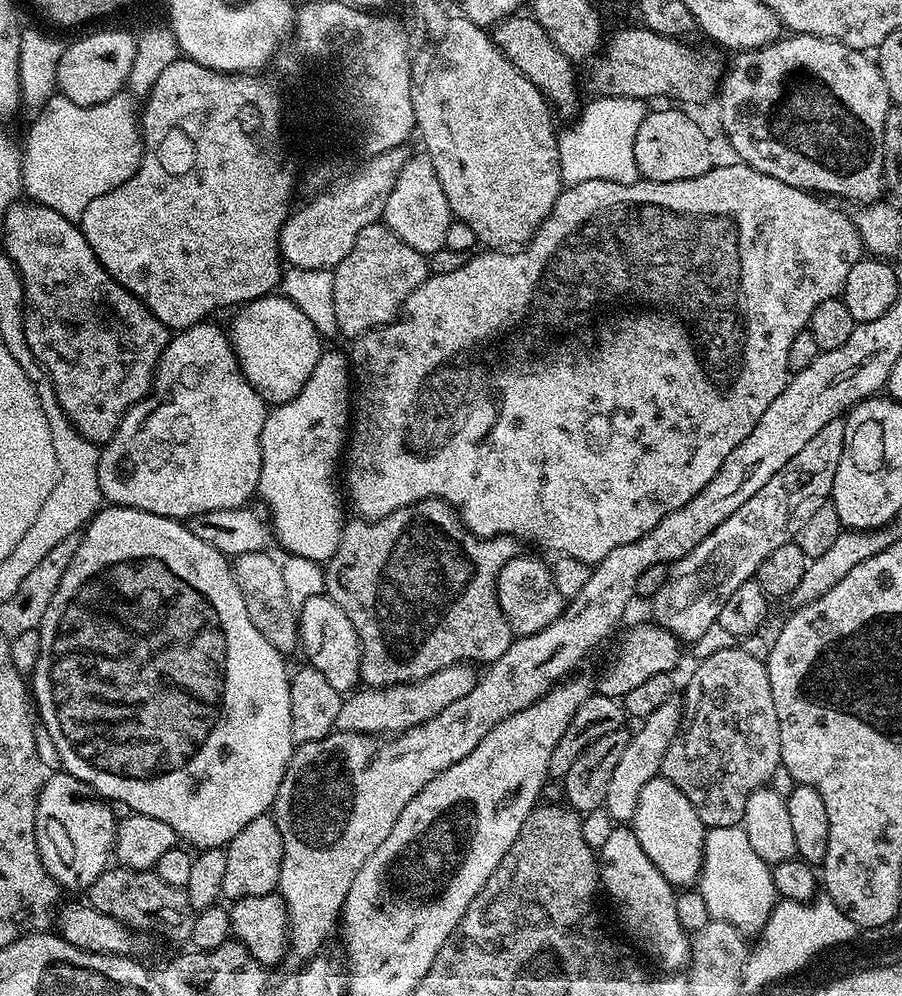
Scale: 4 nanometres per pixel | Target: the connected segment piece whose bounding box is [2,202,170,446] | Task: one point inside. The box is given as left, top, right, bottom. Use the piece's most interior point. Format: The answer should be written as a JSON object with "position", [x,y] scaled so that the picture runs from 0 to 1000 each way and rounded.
{"position":[110,346]}

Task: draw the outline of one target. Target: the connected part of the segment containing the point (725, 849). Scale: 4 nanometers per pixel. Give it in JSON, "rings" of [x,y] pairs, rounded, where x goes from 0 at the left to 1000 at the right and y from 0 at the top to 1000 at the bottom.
{"rings":[[[824,830],[786,831],[782,837],[780,862],[776,867],[774,894],[790,924],[809,926],[826,941],[837,941],[849,930],[863,907],[856,871],[831,849]]]}

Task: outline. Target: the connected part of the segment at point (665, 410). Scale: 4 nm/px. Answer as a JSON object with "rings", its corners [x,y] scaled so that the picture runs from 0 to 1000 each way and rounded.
{"rings":[[[810,164],[803,165],[799,169],[798,166],[790,167],[787,172],[774,179],[761,179],[752,183],[725,183],[706,179],[701,185],[686,185],[671,181],[631,185],[622,192],[610,215],[600,223],[599,228],[584,245],[571,251],[532,251],[520,256],[516,266],[508,268],[508,271],[476,276],[475,280],[468,283],[468,287],[463,287],[463,291],[459,291],[459,295],[450,299],[446,316],[442,319],[432,325],[427,325],[424,329],[412,329],[406,335],[394,338],[389,342],[390,353],[388,352],[388,373],[392,379],[392,413],[388,418],[384,461],[379,466],[380,481],[381,478],[386,481],[384,498],[388,506],[388,501],[390,501],[390,506],[395,509],[394,517],[406,522],[422,522],[428,520],[428,516],[437,516],[437,512],[449,510],[465,502],[492,502],[503,511],[516,530],[524,534],[527,538],[538,540],[571,538],[573,543],[582,547],[583,545],[595,546],[596,549],[604,550],[608,554],[614,554],[613,556],[631,558],[644,562],[647,566],[659,568],[664,562],[672,560],[676,552],[710,542],[725,528],[729,528],[729,524],[734,524],[738,516],[761,508],[761,504],[765,504],[765,500],[769,500],[788,484],[792,476],[796,476],[800,464],[809,460],[809,452],[814,452],[814,448],[818,448],[833,436],[836,428],[840,428],[845,416],[849,416],[849,408],[854,408],[854,404],[858,404],[858,400],[863,400],[863,396],[871,392],[876,381],[874,372],[876,347],[880,344],[880,339],[885,339],[885,335],[895,330],[902,311],[907,311],[911,303],[928,300],[935,294],[938,275],[942,275],[943,269],[960,253],[956,239],[949,230],[948,220],[941,214],[939,217],[933,210],[926,209],[922,206],[926,204],[894,193],[889,189],[876,187],[871,183],[863,183],[863,179],[854,179],[854,175],[845,175],[829,165]]]}

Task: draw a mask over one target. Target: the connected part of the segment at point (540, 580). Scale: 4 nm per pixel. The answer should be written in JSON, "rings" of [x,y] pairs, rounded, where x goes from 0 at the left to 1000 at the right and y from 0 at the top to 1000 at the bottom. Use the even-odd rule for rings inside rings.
{"rings":[[[578,556],[571,558],[550,580],[550,599],[557,608],[557,616],[572,639],[596,637],[596,633],[605,633],[610,624],[614,624],[625,615],[627,601],[619,596],[611,569],[590,558]]]}

